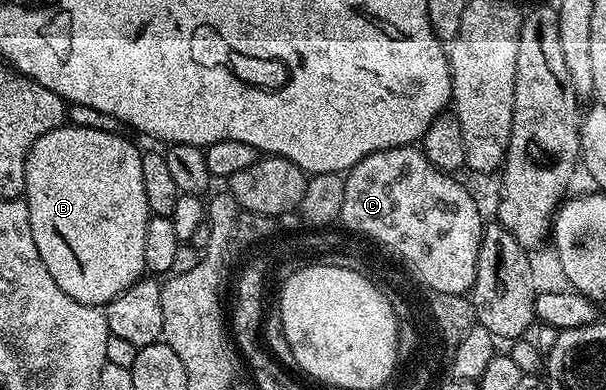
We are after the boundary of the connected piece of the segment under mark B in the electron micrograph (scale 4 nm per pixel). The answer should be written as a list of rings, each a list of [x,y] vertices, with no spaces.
[[[64,123],[58,129],[49,131],[33,143],[33,147],[27,156],[25,163],[25,187],[23,188],[25,200],[29,207],[29,227],[33,227],[33,243],[37,243],[37,251],[41,255],[41,263],[53,275],[53,283],[65,291],[73,299],[77,299],[86,305],[105,307],[121,291],[125,291],[135,281],[144,276],[147,264],[145,263],[145,231],[149,219],[153,216],[149,203],[145,199],[145,179],[141,176],[141,159],[143,153],[131,141],[126,141],[119,133],[106,133],[96,129],[77,127],[70,123]]]

